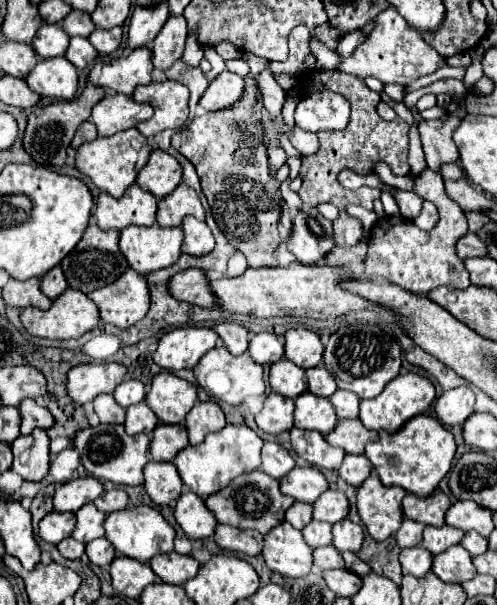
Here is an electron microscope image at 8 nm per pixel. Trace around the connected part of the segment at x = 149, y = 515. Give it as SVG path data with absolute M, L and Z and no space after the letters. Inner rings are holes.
M134 506L130 510L118 510L118 512L112 512L106 516L106 522L104 522L104 528L106 528L106 538L114 544L114 548L128 556L128 558L134 558L138 562L150 562L152 556L156 554L166 554L166 552L172 552L174 550L174 536L176 536L176 530L164 520L164 516L152 508L152 506Z

